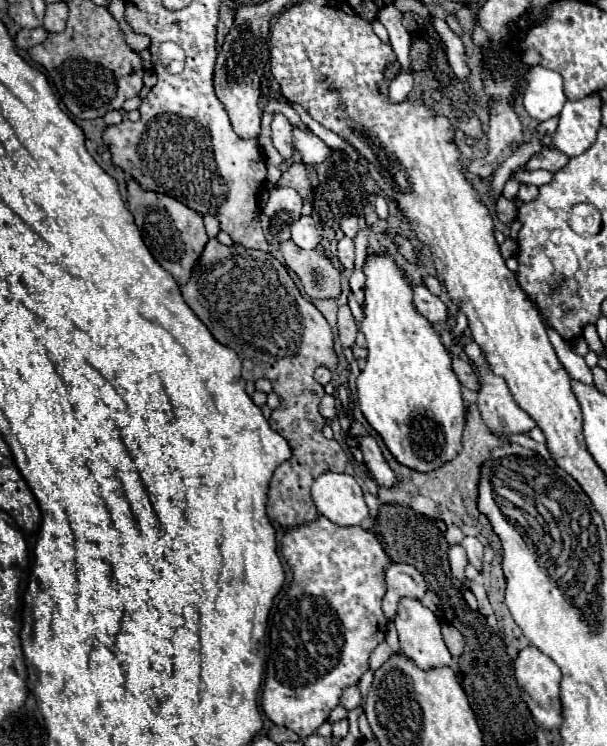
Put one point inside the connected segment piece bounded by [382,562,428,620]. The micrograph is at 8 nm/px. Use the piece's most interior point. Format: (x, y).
(402, 580)

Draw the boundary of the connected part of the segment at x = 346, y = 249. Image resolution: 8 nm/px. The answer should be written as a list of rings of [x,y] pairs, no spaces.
[[[342,238],[338,242],[338,258],[340,258],[340,264],[346,268],[346,270],[352,270],[354,268],[354,240],[352,238]]]

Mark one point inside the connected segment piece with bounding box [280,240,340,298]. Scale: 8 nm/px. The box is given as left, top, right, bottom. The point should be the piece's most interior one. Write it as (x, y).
(320, 279)

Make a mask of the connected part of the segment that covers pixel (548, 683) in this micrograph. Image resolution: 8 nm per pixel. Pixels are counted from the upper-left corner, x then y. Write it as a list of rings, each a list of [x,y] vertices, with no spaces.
[[[528,646],[528,648],[518,652],[518,656],[514,660],[514,670],[516,670],[516,680],[518,680],[518,686],[520,686],[522,698],[528,704],[534,720],[548,730],[558,728],[562,724],[560,700],[558,700],[560,698],[562,674],[560,674],[560,668],[556,666],[556,662],[552,662],[552,658],[548,658],[540,650],[536,650],[536,646]]]

